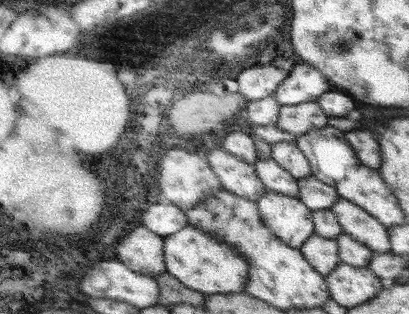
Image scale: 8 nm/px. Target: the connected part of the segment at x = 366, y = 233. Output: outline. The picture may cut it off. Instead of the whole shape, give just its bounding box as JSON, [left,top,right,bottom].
[329,197,389,255]

